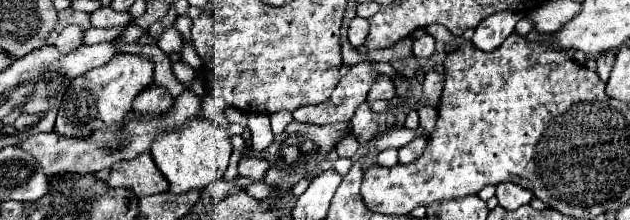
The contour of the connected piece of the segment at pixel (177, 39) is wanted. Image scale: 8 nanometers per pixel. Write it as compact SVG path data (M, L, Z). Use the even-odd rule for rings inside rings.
M168 27L162 35L162 39L158 41L158 47L162 47L164 53L180 53L182 51L182 37L178 35L178 31L174 27Z

